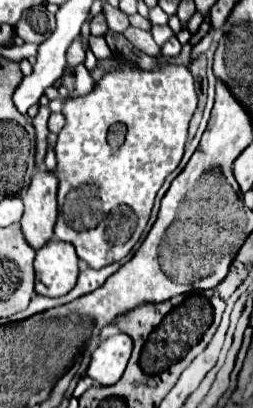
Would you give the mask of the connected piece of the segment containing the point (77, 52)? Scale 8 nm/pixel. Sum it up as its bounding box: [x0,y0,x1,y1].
[68,35,88,67]

